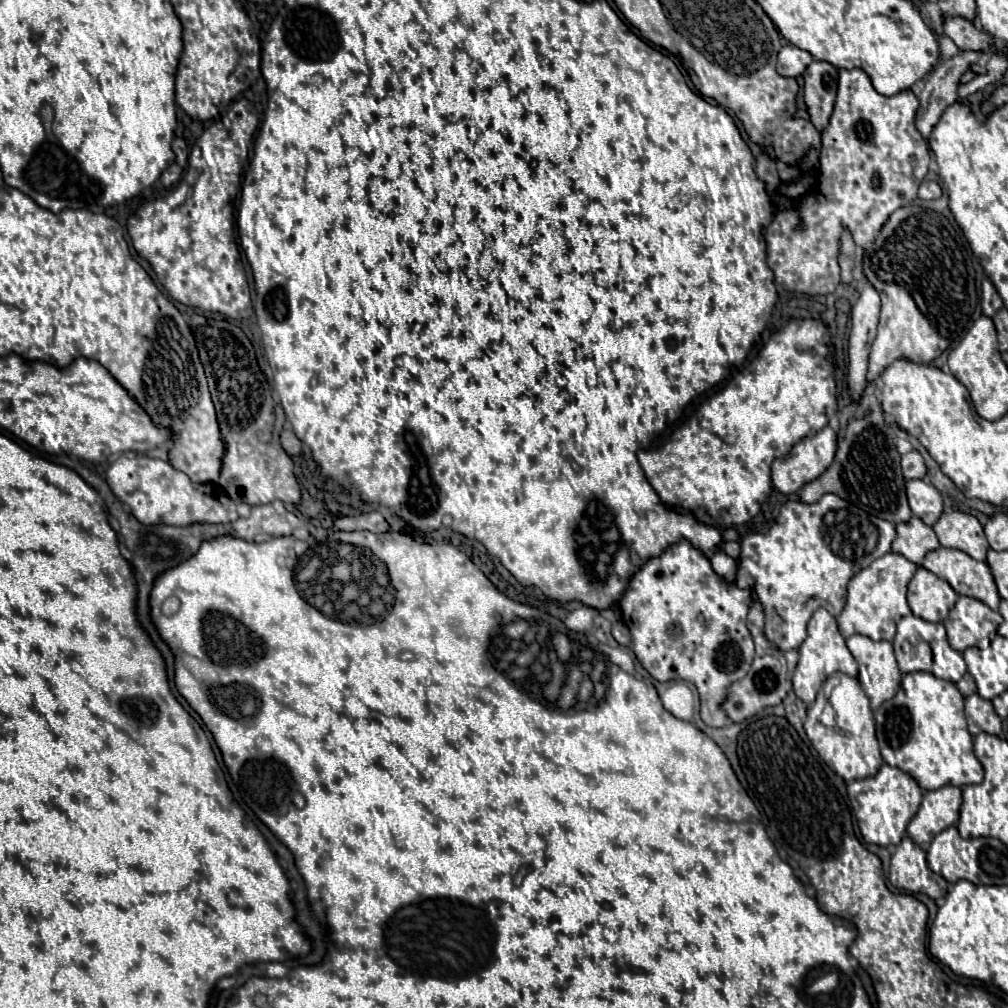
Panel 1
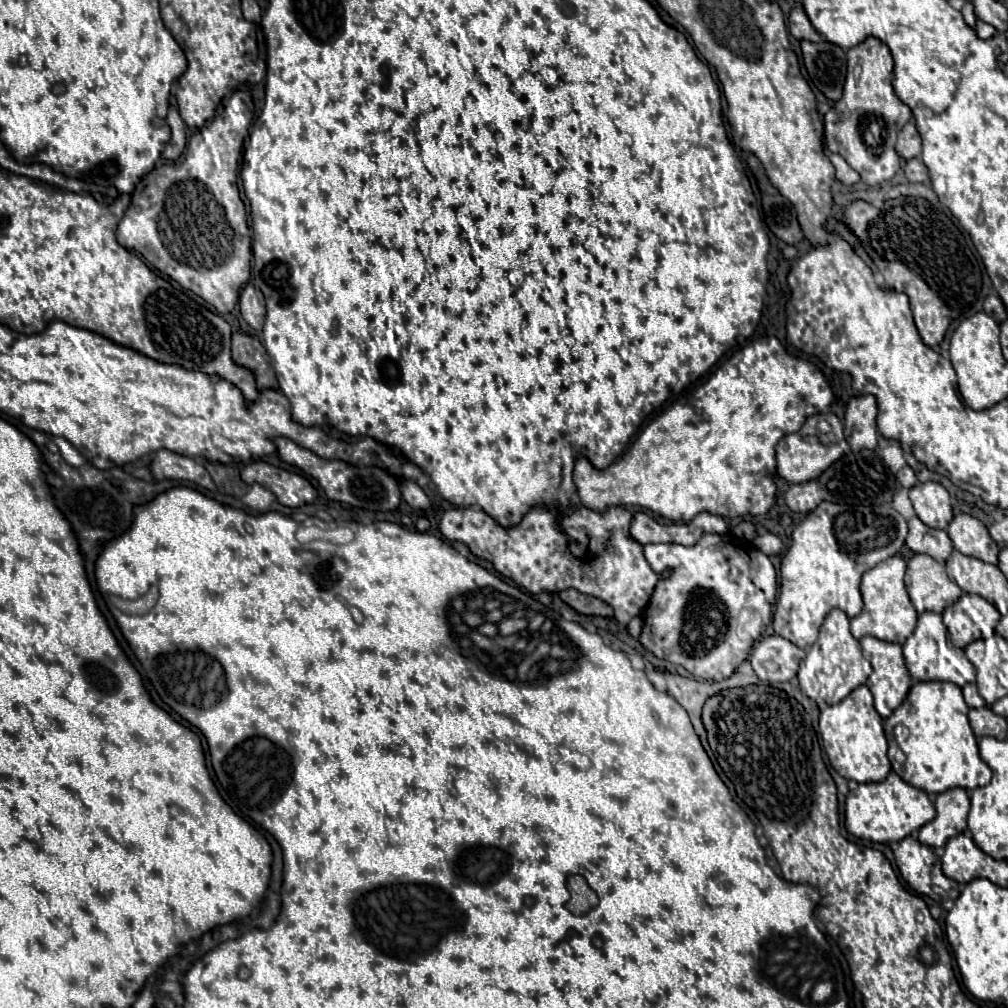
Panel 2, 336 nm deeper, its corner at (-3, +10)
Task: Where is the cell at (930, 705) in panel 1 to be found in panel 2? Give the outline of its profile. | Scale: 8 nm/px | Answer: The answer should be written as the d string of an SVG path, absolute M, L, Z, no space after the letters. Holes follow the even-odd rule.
M915 683L889 719L885 719L883 729L889 743L889 757L895 761L893 771L909 785L923 789L925 793L943 793L951 787L977 789L991 781L991 769L979 757L977 739L971 731L967 719L969 707L963 701L963 693L953 683ZM891 741L897 743L891 749Z

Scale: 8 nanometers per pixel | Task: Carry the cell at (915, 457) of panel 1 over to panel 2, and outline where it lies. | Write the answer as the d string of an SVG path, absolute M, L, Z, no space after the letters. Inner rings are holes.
M905 465L905 467L897 473L897 483L899 483L901 487L905 487L905 489L911 489L911 487L917 483L917 477L915 477L915 473L913 473L913 469L911 469L909 465Z

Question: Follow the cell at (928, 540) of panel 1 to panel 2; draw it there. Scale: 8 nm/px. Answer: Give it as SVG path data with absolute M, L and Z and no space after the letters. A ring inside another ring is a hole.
M919 517L909 519L909 535L905 543L913 553L931 555L937 563L945 563L953 551L953 543L947 531L931 529Z

